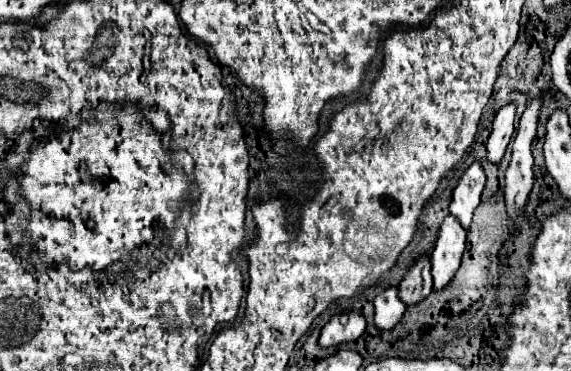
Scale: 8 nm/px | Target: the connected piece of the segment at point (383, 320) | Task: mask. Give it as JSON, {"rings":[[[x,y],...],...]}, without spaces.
{"rings":[[[388,286],[384,292],[380,292],[374,300],[374,306],[374,322],[380,330],[394,328],[406,310],[406,304],[402,304],[402,300],[398,298],[398,286]]]}

